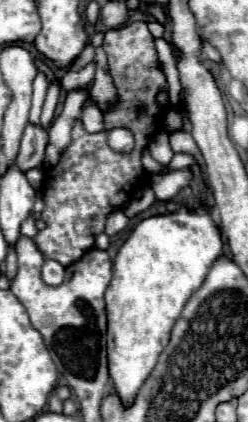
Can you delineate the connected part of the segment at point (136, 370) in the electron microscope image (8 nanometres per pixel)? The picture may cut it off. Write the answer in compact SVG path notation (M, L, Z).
M185 206L173 214L153 216L141 220L125 244L119 248L113 260L113 280L105 292L105 312L107 312L107 362L113 392L121 398L125 406L131 406L139 388L153 372L159 354L169 344L169 334L177 322L183 306L191 294L203 284L213 262L223 254L223 242L217 222L205 214L197 216Z

